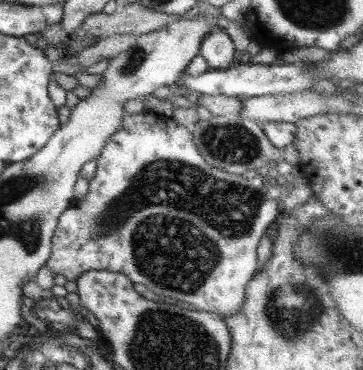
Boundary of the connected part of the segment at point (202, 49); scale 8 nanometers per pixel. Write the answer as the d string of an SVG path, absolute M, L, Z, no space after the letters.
M214 26L210 33L202 38L197 54L203 57L210 70L223 70L235 62L232 58L234 51L234 46L223 27Z

